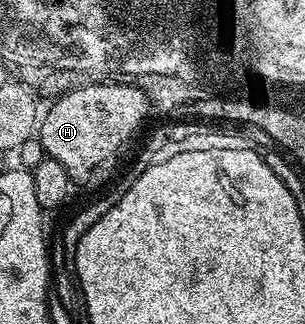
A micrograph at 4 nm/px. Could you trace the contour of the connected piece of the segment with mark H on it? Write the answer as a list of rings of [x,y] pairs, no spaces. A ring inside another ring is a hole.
[[[90,82],[82,88],[56,97],[49,109],[44,109],[39,120],[39,136],[41,134],[42,153],[55,159],[66,170],[70,181],[77,184],[97,184],[113,168],[113,155],[136,134],[151,108],[151,101],[145,91],[136,83],[133,84],[96,84]]]

